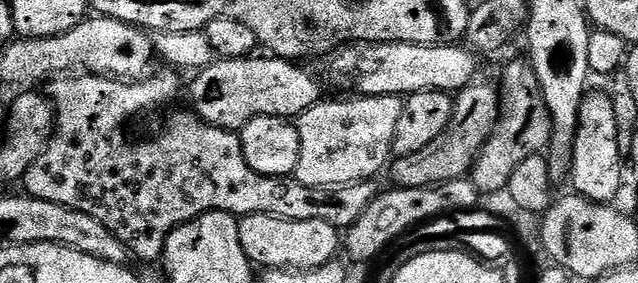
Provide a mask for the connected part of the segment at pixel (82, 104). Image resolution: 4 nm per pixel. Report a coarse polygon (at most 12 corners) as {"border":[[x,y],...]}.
{"border":[[173,70],[48,81],[53,136],[23,181],[157,261],[208,212],[347,230],[373,180],[264,176],[238,133],[175,113]]}

